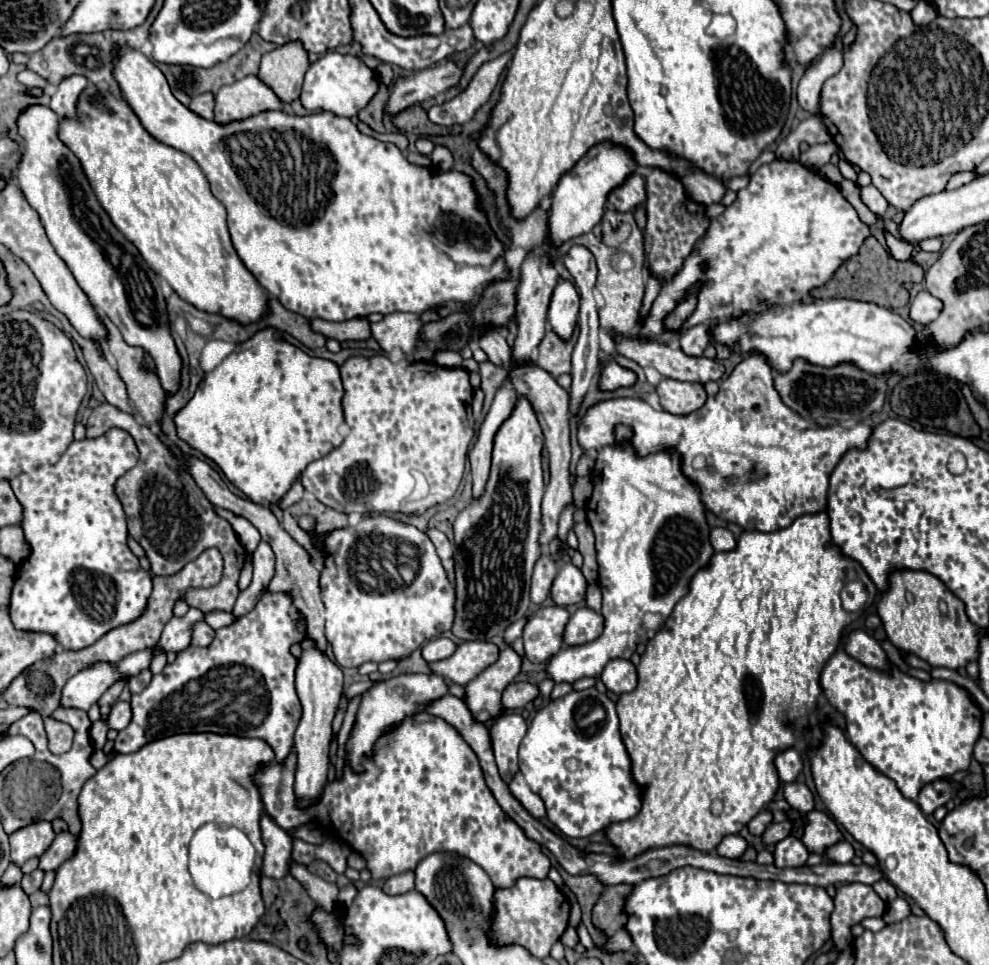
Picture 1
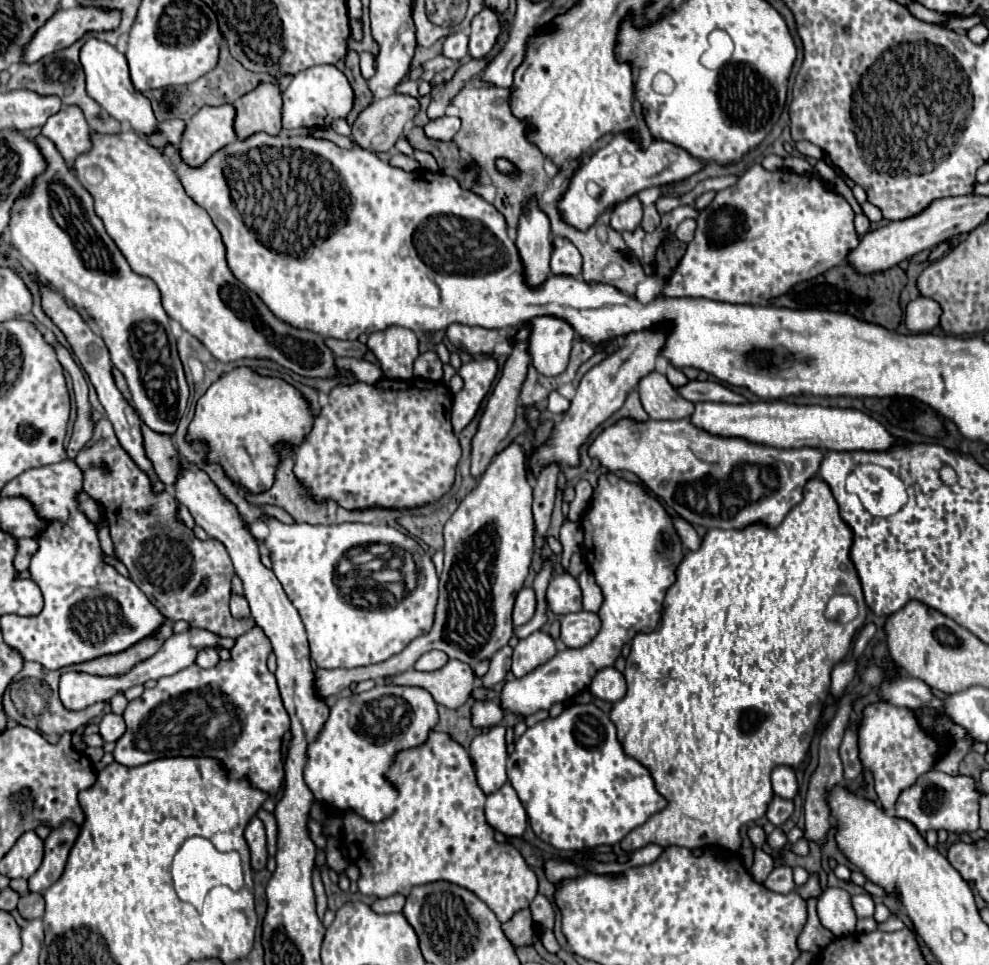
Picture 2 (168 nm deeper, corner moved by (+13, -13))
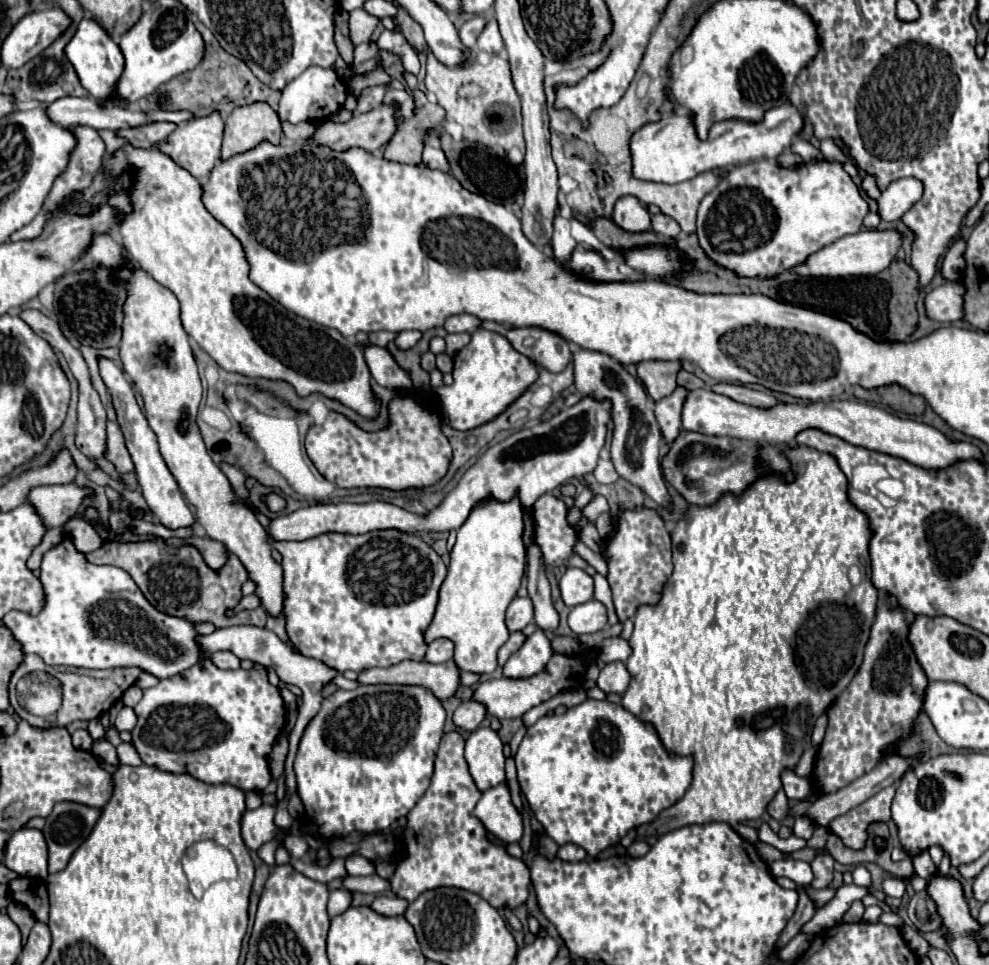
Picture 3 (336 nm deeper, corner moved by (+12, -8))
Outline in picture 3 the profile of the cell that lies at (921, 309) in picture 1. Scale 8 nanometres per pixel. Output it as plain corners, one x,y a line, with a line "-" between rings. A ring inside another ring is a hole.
945,282
925,296
927,318
935,322
957,322
963,318
963,284

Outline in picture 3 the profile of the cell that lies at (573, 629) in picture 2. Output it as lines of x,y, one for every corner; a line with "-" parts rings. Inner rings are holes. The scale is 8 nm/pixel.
589,600
585,604
579,604
579,606
571,608
567,622
569,622
569,628
577,636
591,634
591,632
601,630
607,624
607,610
601,602

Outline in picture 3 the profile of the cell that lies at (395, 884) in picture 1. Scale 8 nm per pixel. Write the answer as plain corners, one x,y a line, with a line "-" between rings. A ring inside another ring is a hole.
377,896
371,904
371,908
383,916
399,916
407,908
407,900
397,898
397,896

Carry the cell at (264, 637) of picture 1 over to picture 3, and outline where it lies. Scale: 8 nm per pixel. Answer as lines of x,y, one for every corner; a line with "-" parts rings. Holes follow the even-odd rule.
209,658
199,660
195,668
179,672
179,676
171,676
171,680
159,680
157,686
147,688
133,710
137,714
137,726
131,732
131,744
139,752
143,764
167,772
189,772
207,784
233,784
245,792
261,792
269,786
269,754
283,730
287,708
281,690
269,684
261,664
253,664
251,670
221,670

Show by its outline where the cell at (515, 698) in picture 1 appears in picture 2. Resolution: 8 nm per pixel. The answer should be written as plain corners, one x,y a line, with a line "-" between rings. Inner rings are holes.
476,701
472,705
472,725
476,729
494,727
502,721
504,713
498,709
498,701

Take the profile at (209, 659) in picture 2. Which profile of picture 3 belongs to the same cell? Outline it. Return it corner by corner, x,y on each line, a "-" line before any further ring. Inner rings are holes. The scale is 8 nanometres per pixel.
213,652
209,656
209,660
217,666
217,668
239,668
239,658
233,652

